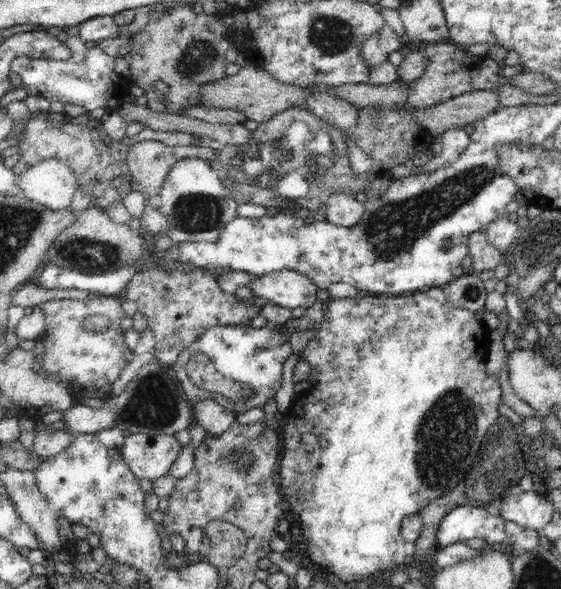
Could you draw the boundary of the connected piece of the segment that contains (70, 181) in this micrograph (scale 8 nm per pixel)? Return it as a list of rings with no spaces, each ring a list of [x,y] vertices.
[[[47,158],[17,175],[19,194],[47,209],[65,209],[77,191],[76,174],[55,158]]]

